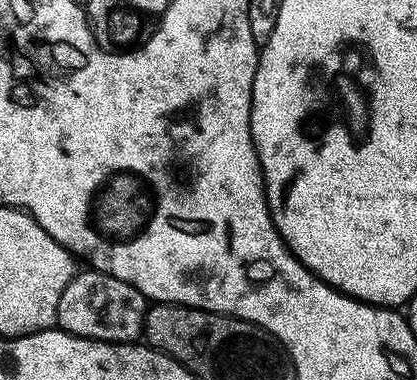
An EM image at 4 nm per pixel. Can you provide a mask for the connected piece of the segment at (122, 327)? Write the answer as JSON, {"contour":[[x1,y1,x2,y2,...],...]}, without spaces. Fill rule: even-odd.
{"contour":[[78,272,67,283,57,308,57,325,76,337,110,343,133,343,145,328,147,299,135,287,115,279,110,273]]}

